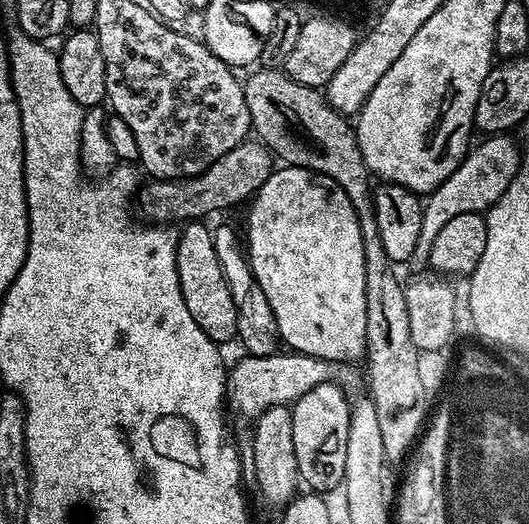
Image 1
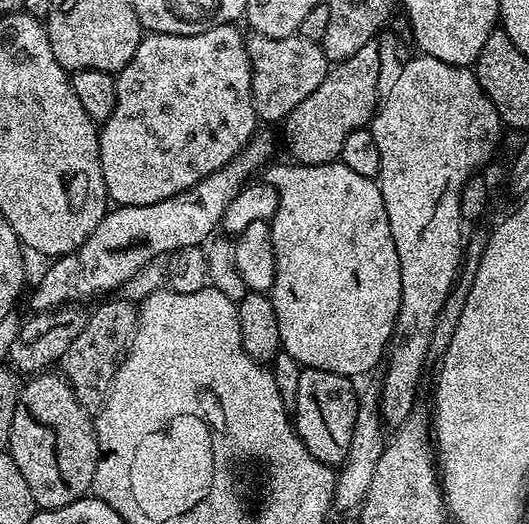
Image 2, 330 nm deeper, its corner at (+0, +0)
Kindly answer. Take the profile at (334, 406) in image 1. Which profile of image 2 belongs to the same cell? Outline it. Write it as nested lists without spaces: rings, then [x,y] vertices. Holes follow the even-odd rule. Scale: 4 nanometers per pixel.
[[[304,368],[298,378],[297,408],[294,411],[294,427],[300,440],[318,458],[318,462],[329,466],[339,466],[350,450],[350,438],[354,434],[357,389],[352,389],[353,381],[326,370]]]

